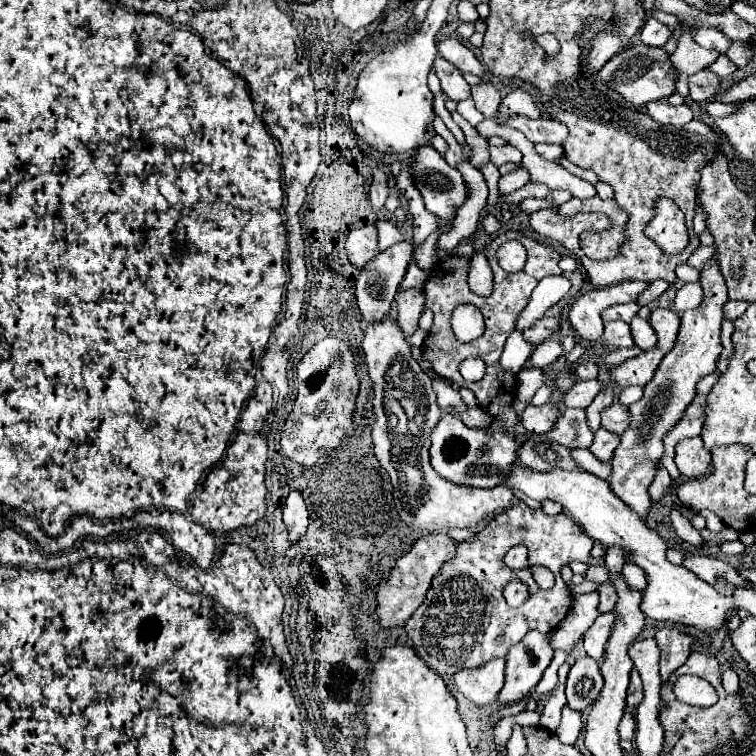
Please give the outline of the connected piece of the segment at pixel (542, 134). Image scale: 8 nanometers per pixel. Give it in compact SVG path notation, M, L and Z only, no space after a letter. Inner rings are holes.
M514 115L508 119L506 125L520 129L532 143L558 143L558 145L562 145L562 141L568 135L566 127L560 121L554 121L554 125L552 125L552 121L544 121L544 119L532 121L528 117Z

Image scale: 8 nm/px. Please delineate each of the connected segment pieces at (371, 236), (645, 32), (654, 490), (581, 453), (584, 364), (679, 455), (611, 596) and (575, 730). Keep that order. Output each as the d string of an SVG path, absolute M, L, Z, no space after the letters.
M366 225L350 231L346 239L346 255L354 267L364 267L368 259L374 259L380 253L378 249L378 229L376 225Z
M650 17L650 19L644 23L642 31L640 31L642 43L644 43L644 45L652 45L652 47L664 47L670 37L672 37L672 31L670 31L664 23L656 21L654 17Z
M660 465L660 467L658 467L658 471L656 471L656 475L654 475L654 481L652 481L652 483L650 483L650 487L648 487L652 501L658 501L658 499L668 491L670 483L672 483L672 479L670 479L668 471Z
M572 449L572 459L578 463L578 467L586 469L588 473L600 477L600 479L608 479L608 471L610 471L610 463L600 463L590 449Z
M582 359L576 367L574 367L574 375L578 379L594 379L598 377L598 365L592 359Z
M684 439L676 445L676 467L684 477L700 477L708 471L710 451L704 449L702 439Z
M612 581L606 583L606 585L600 585L600 587L598 587L598 593L600 593L598 611L600 611L600 613L608 613L608 611L612 611L614 605L616 605L616 599L618 599L616 589L612 587Z
M564 705L562 709L562 719L556 727L556 735L562 743L568 743L568 745L574 745L578 735L582 731L582 719L580 719L580 713L570 709L568 705Z

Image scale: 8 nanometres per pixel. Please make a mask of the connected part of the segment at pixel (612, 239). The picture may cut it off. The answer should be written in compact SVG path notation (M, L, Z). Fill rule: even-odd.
M598 195L590 199L572 197L570 201L558 207L558 213L564 217L572 217L576 213L590 213L590 211L610 215L612 227L601 233L584 233L582 251L586 257L592 259L614 259L626 239L625 229L628 221L626 212L618 207L614 199L600 199Z

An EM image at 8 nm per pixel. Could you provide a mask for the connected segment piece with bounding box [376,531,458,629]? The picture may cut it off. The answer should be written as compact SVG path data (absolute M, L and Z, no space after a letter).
M434 531L434 533L420 537L412 545L412 549L396 561L390 577L386 581L382 581L376 589L376 601L378 601L376 617L378 617L378 625L382 629L404 625L408 621L408 617L424 603L424 595L430 587L430 581L440 573L440 569L446 561L454 559L456 545L458 545L458 541L454 541L446 531Z

